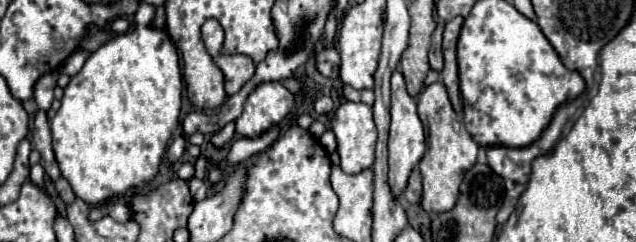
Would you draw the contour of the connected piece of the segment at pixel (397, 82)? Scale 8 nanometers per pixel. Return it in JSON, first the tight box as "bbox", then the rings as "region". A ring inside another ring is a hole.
{"bbox":[389,69,425,199],"region":[[[397,69],[391,77],[391,129],[389,129],[389,187],[391,193],[399,199],[407,187],[407,179],[413,171],[413,167],[421,161],[425,153],[425,131],[423,131],[423,123],[417,117],[417,105],[415,101],[409,97],[407,89],[405,89],[405,81],[401,71]]]}

